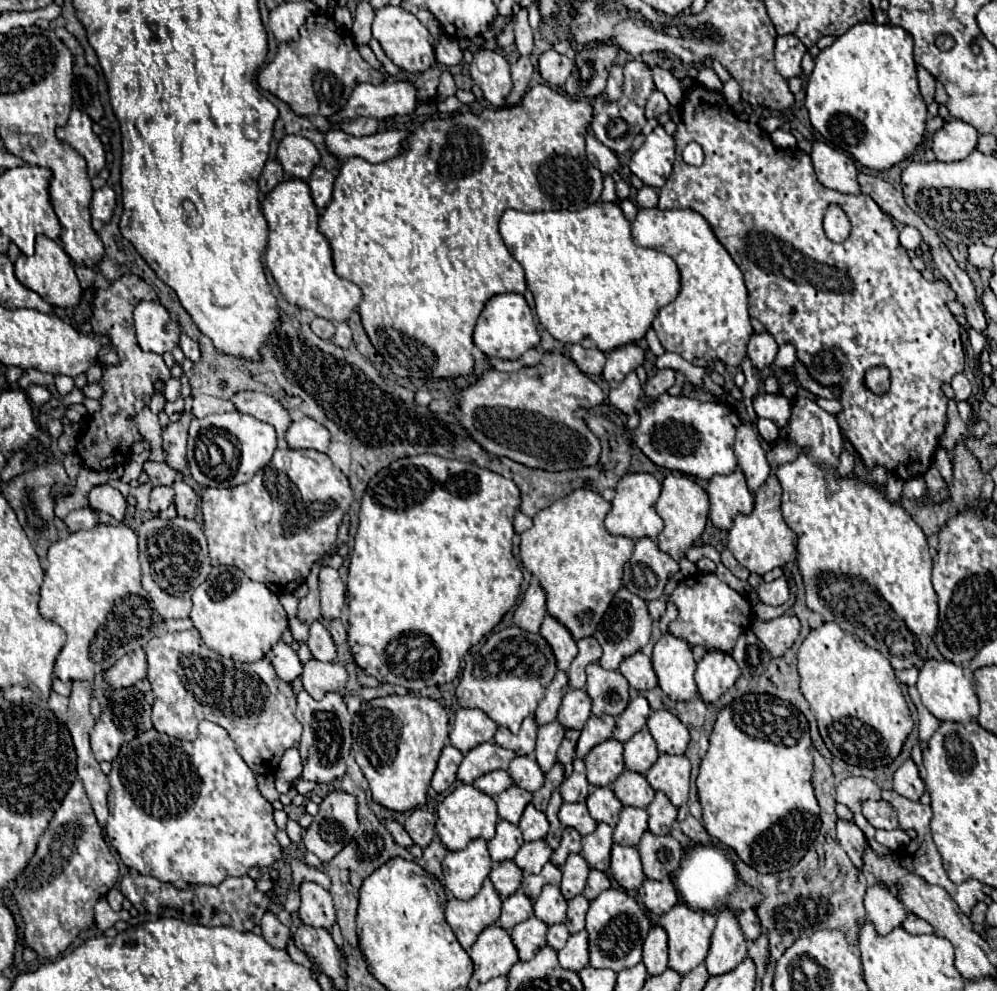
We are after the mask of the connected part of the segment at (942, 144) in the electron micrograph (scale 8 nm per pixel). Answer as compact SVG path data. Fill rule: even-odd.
M948 119L932 137L932 151L938 161L966 159L978 141L978 131L958 119Z

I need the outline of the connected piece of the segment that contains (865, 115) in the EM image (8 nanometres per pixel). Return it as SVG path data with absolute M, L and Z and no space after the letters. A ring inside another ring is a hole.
M856 23L854 27L850 27L842 37L838 37L830 47L822 49L818 53L818 57L814 59L814 71L812 75L808 77L808 83L806 83L806 109L808 109L808 115L810 115L810 123L812 127L838 151L846 151L850 153L858 163L862 163L864 167L868 169L876 169L876 171L884 171L884 169L890 169L892 165L904 161L908 155L914 153L914 149L922 143L924 139L924 125L926 125L926 117L928 117L928 111L926 111L926 105L922 101L922 95L918 91L918 79L916 79L916 63L914 63L914 55L912 55L912 49L914 49L914 41L910 37L908 31L904 31L902 27L894 27L894 25L876 25L876 23Z

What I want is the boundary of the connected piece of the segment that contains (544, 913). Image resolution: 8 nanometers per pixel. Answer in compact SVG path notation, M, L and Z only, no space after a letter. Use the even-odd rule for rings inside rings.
M546 885L540 893L540 897L534 901L534 915L538 919L542 919L546 925L564 923L566 909L568 909L568 901L562 897L562 893L556 885Z

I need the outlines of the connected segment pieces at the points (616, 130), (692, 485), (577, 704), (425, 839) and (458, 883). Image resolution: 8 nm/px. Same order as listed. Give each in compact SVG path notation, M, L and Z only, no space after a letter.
M628 61L624 65L624 85L622 85L622 97L618 101L608 101L606 95L598 95L592 101L594 107L594 119L592 119L592 131L596 135L596 139L600 143L604 143L608 149L616 151L616 153L624 153L628 151L630 143L634 141L634 137L640 133L642 125L646 123L644 117L644 105L648 95L654 91L654 81L652 81L652 73L648 69L644 69L642 61Z
M670 473L662 483L662 493L656 501L656 513L664 521L664 529L658 535L658 547L676 561L680 561L684 553L694 545L694 541L700 541L700 535L706 527L708 495L692 477L682 473Z
M570 689L562 697L558 721L562 721L562 725L566 729L578 729L580 731L582 725L586 723L586 719L590 717L590 709L592 709L592 701L590 701L588 693L584 689Z
M416 809L404 823L404 829L408 831L408 835L412 837L412 841L416 845L420 845L422 849L430 845L432 837L436 835L434 831L434 815L422 809Z
M472 839L462 851L448 851L442 861L444 887L456 899L474 897L492 869L484 839Z

